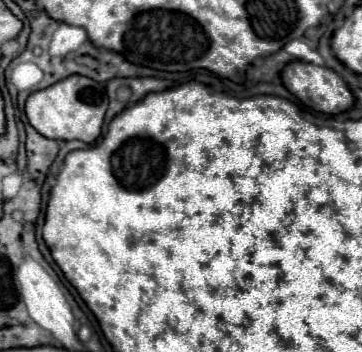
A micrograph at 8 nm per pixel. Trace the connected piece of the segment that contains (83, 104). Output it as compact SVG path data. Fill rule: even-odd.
M71 75L47 89L31 93L25 103L25 113L29 123L39 133L43 133L43 137L65 139L65 141L79 139L85 143L93 143L101 135L107 103L109 99L101 83L83 75Z

